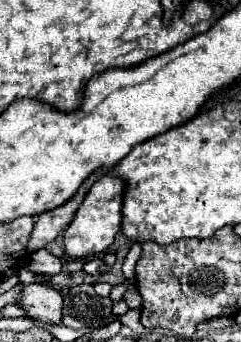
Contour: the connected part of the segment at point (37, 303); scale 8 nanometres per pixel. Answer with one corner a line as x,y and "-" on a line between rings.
29,284
23,288
21,306
27,314
39,322
57,324
61,326
61,310
63,310
63,296
57,288
45,284

